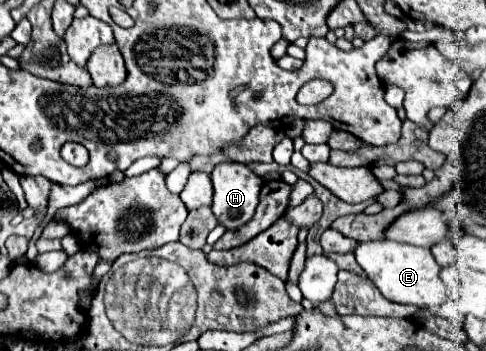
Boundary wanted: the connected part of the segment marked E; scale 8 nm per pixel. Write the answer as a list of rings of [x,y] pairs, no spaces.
[[[394,240],[360,242],[354,250],[354,258],[368,278],[376,284],[384,298],[396,304],[412,304],[418,308],[436,308],[446,300],[446,288],[438,276],[440,266],[436,264],[428,248],[418,248],[412,244],[400,244]]]

